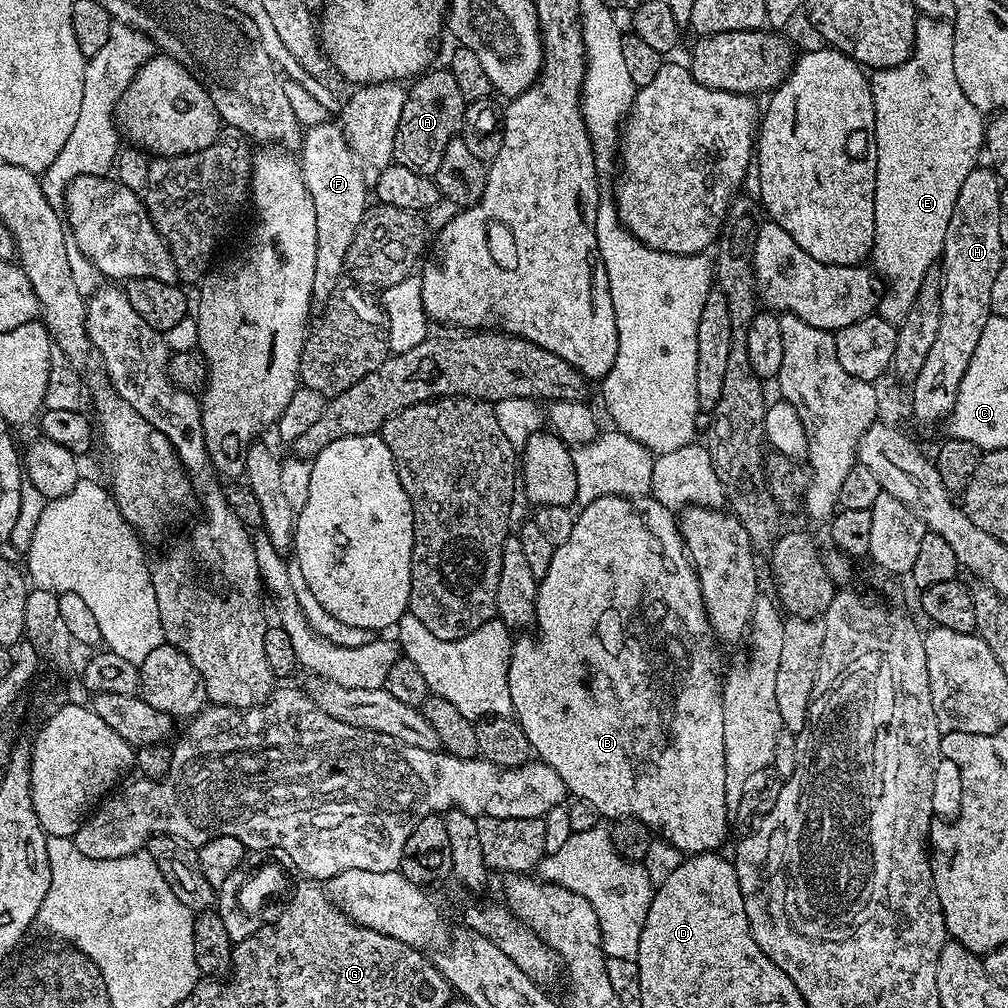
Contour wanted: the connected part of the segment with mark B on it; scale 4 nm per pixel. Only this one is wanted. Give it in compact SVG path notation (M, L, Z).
M651 495L637 496L629 498L626 496L603 496L594 502L583 505L575 513L573 529L570 538L561 545L556 546L554 558L550 558L550 570L539 577L536 590L536 622L534 633L536 632L536 648L528 648L524 640L517 639L512 646L512 657L509 662L509 688L510 699L513 703L514 719L517 724L522 726L526 738L530 742L533 753L543 764L548 764L566 782L569 793L577 800L584 800L591 808L595 808L601 817L615 818L617 816L633 816L638 818L648 827L659 839L668 840L678 849L681 854L695 854L697 852L715 852L721 846L720 843L728 836L728 824L730 828L730 809L726 802L726 746L724 745L724 723L722 714L724 713L724 685L722 683L722 668L720 672L720 652L715 632L712 631L712 623L708 621L708 615L704 609L704 599L700 583L696 577L695 570L692 569L692 563L688 560L688 551L684 549L684 540L680 537L680 526L673 509L662 506Z

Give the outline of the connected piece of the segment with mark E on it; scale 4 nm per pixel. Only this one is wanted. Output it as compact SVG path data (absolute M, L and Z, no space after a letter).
M920 16L916 22L912 56L893 68L873 71L870 83L878 154L874 186L874 246L870 264L886 285L886 294L878 300L878 315L898 326L906 318L910 306L914 306L914 298L920 293L920 283L943 257L946 226L950 226L950 214L954 214L958 190L962 190L966 174L981 163L986 148L986 120L974 102L962 94L962 86L958 86L958 74L954 74L954 30L947 20Z

